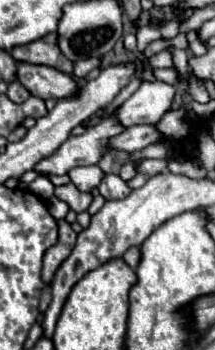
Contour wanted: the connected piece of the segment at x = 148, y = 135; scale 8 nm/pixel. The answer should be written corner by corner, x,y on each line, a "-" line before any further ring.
133,125
121,131
117,137
109,137
107,145
109,149
115,151
139,151
145,149
147,145
155,143
161,139
161,133
155,129
155,125

